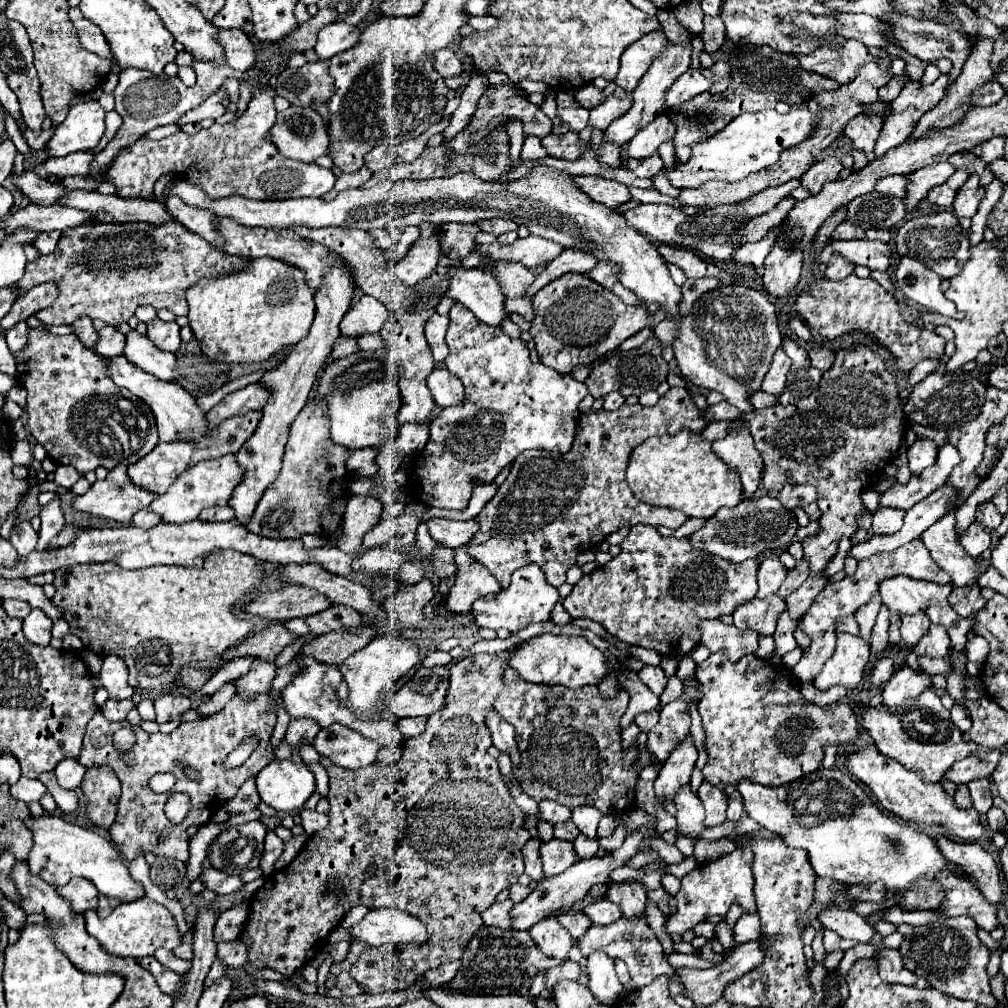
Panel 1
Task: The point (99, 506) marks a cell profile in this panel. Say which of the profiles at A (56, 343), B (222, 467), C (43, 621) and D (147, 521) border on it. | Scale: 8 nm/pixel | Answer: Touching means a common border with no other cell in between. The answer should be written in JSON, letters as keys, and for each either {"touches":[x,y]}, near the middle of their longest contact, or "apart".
{"A":{"touches":[117,466]},"B":{"touches":[152,500]},"C":"apart","D":{"touches":[136,512]}}

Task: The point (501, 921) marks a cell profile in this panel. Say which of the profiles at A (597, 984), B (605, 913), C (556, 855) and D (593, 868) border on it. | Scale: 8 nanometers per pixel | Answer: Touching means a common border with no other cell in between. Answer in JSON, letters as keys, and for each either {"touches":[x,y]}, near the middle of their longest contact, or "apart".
{"A":"apart","B":"apart","C":"apart","D":{"touches":[511,915]}}

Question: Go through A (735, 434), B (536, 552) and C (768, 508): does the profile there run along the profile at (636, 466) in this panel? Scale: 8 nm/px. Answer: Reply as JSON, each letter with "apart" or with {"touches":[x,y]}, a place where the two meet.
{"A":{"touches":[730,467]},"B":{"touches":[628,462]},"C":{"touches":[725,507]}}

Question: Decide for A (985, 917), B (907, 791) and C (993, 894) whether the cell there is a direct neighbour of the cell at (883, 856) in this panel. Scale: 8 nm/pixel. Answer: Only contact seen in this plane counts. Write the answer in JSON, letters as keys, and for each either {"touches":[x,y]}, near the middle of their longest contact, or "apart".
{"A":{"touches":[943,885]},"B":{"touches":[895,814]},"C":{"touches":[954,862]}}

